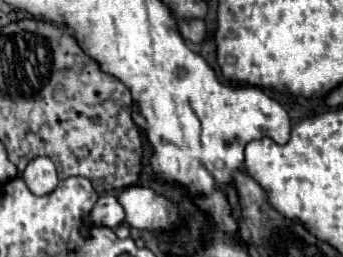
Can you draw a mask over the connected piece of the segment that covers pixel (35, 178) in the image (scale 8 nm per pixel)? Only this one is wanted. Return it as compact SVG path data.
M45 156L29 162L29 166L23 172L23 180L35 196L51 194L57 188L57 182L59 182L55 164L51 160L47 160Z

